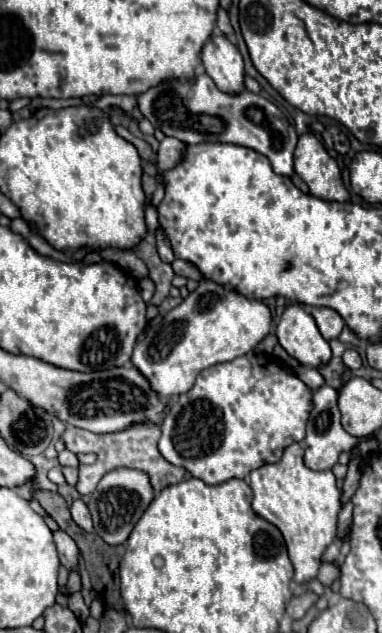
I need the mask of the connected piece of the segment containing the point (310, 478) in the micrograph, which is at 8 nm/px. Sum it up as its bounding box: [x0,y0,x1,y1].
[250,443,342,583]

